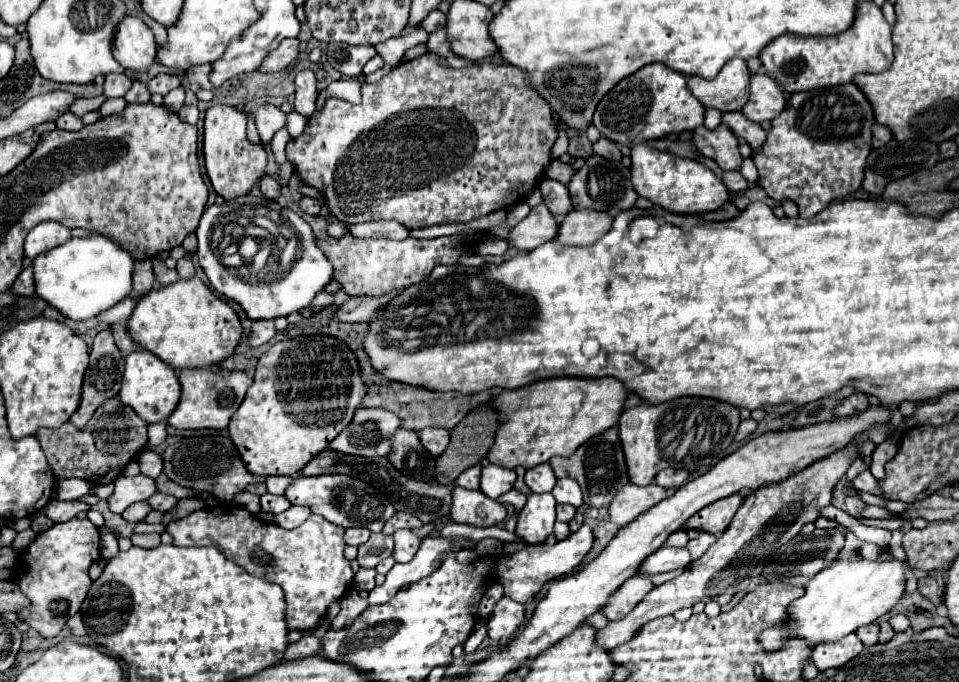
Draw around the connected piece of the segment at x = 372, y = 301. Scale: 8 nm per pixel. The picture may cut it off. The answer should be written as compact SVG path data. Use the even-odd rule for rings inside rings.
M389 292L389 296L381 296L381 298L347 298L343 304L337 306L333 320L339 322L369 322L369 316L373 316L373 312L377 312L377 308L381 308L381 304L389 302L397 292Z

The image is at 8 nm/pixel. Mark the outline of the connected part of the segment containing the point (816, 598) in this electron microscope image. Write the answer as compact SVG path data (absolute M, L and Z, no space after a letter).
M855 556L853 560L839 560L823 568L805 584L805 594L791 602L787 618L773 628L763 630L757 640L765 652L777 652L791 638L801 638L815 648L821 642L837 642L859 626L873 624L885 612L889 612L905 592L905 572L911 570L901 560L865 560Z

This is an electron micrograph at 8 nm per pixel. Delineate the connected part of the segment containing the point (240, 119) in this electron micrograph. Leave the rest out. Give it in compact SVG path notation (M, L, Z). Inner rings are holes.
M215 104L205 114L205 134L203 134L205 168L215 192L225 200L245 196L255 186L255 182L265 174L267 154L261 144L251 144L247 140L245 128L247 128L245 112L233 106Z

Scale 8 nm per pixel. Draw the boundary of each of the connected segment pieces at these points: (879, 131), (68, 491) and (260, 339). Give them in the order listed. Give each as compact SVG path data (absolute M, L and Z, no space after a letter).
M875 124L871 132L873 132L873 140L871 140L873 148L881 148L881 144L887 144L893 138L891 132L889 132L889 128L885 128L881 124Z
M69 478L69 480L59 480L57 482L57 500L79 500L83 494L87 494L93 488L91 482L81 480L81 478Z
M259 320L251 324L251 334L249 334L249 346L257 348L261 344L267 344L273 336L277 334L273 320Z

